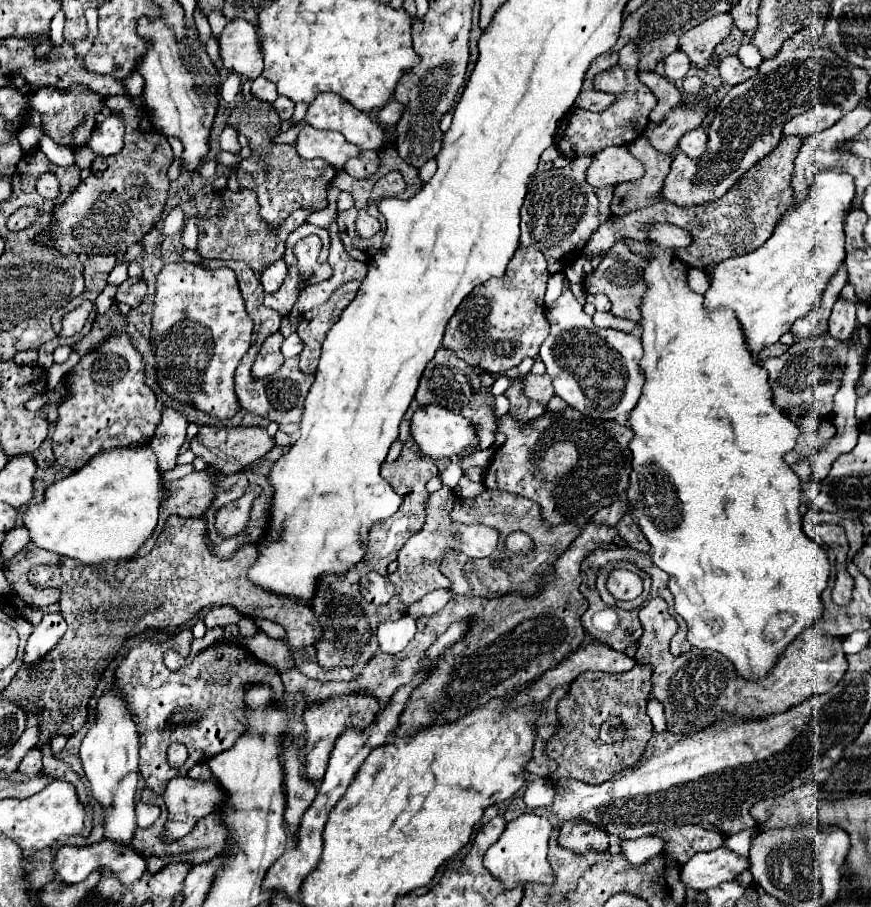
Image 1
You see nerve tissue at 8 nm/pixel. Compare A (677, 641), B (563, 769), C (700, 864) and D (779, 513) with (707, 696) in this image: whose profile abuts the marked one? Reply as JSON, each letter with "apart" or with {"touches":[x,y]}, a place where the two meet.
{"A":{"touches":[670,638]},"B":{"touches":[650,678]},"C":"apart","D":{"touches":[735,667]}}

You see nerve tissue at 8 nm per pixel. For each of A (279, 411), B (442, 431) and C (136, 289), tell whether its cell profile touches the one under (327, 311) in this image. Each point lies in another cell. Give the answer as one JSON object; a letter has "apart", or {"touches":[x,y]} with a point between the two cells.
{"A":{"touches":[301,370]},"B":"apart","C":"apart"}

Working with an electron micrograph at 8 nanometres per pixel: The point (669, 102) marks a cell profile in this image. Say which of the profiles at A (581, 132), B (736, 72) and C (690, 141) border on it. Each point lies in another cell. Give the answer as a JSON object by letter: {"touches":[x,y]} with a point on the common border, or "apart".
{"A":{"touches":[651,92]},"B":"apart","C":"apart"}

